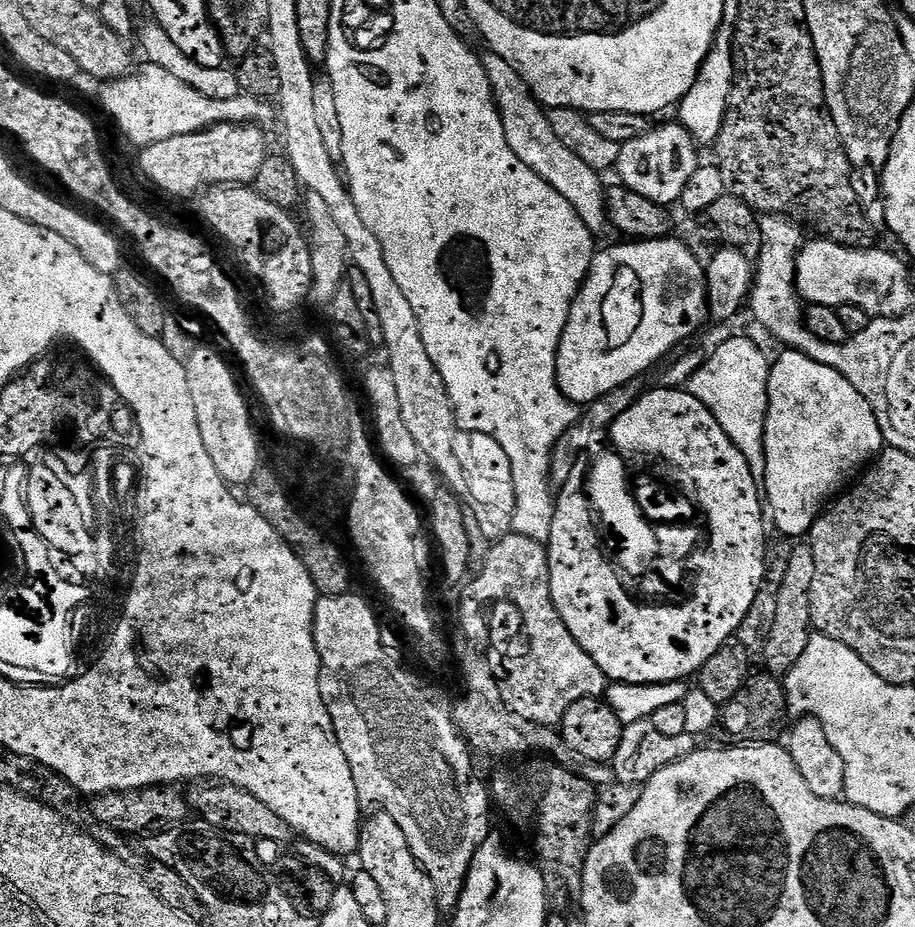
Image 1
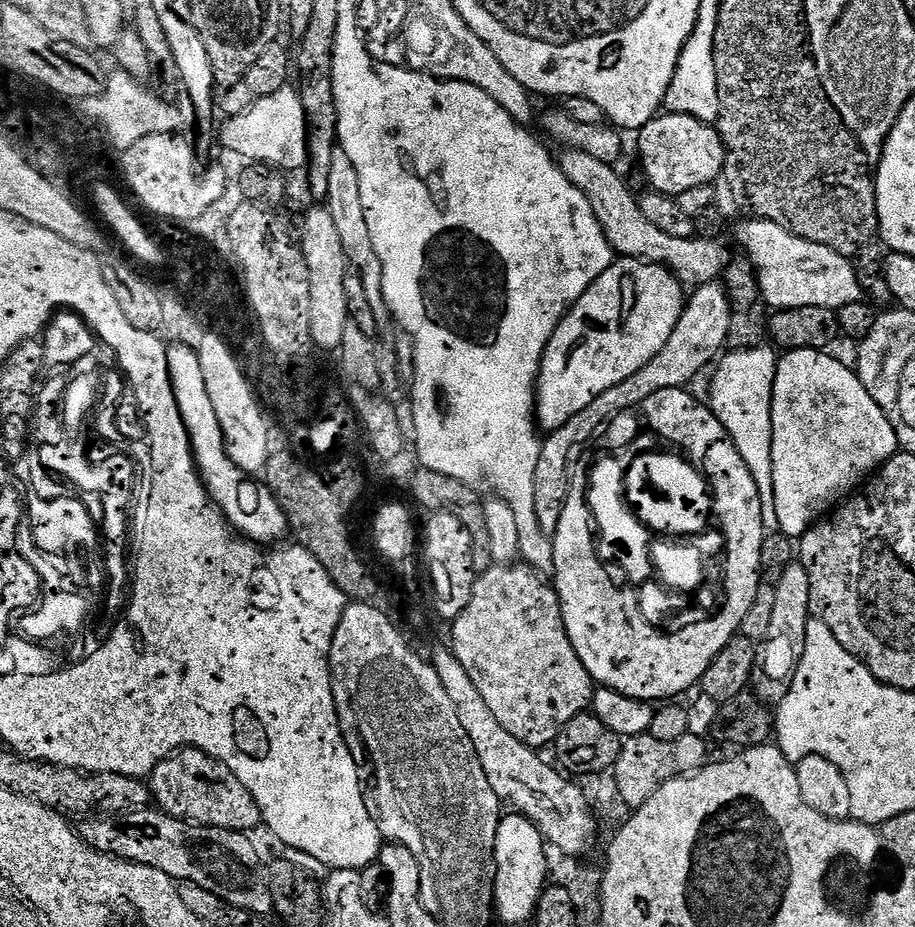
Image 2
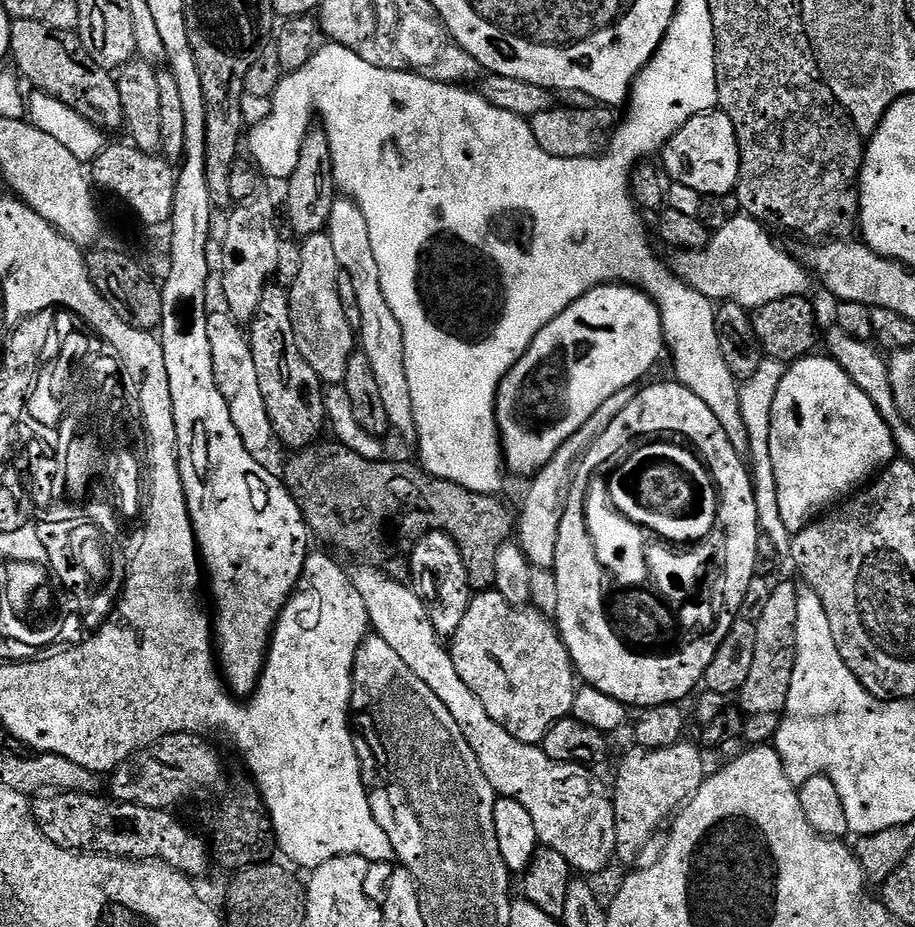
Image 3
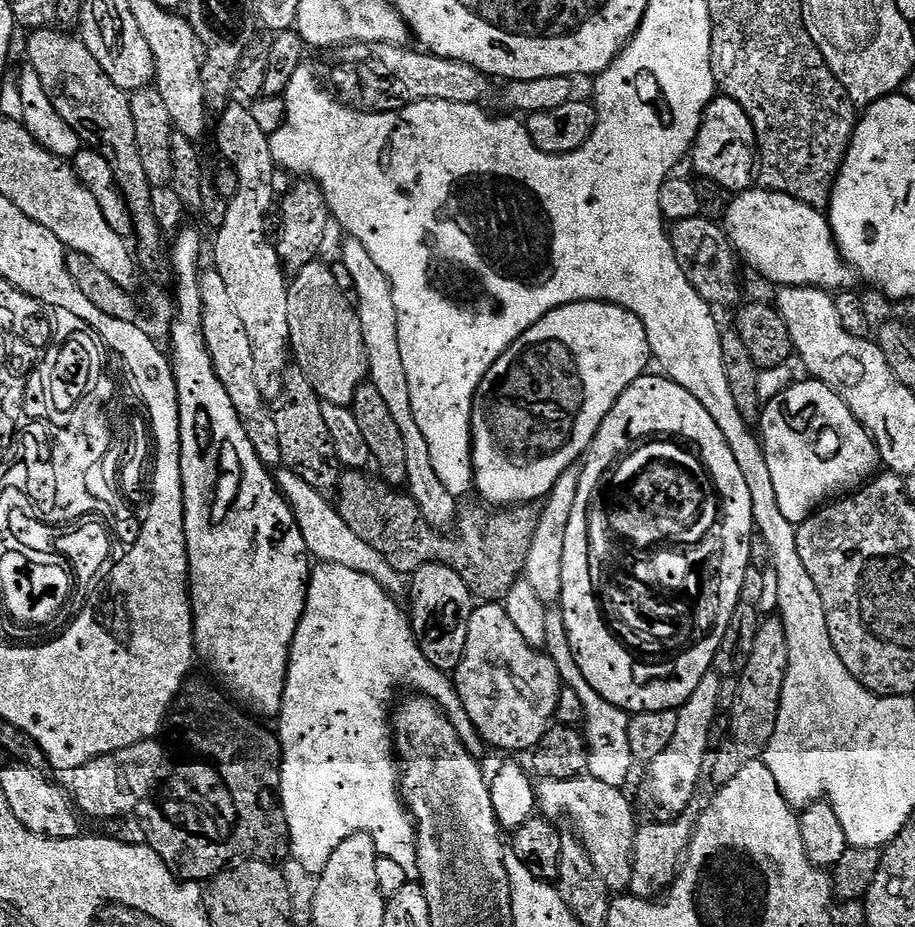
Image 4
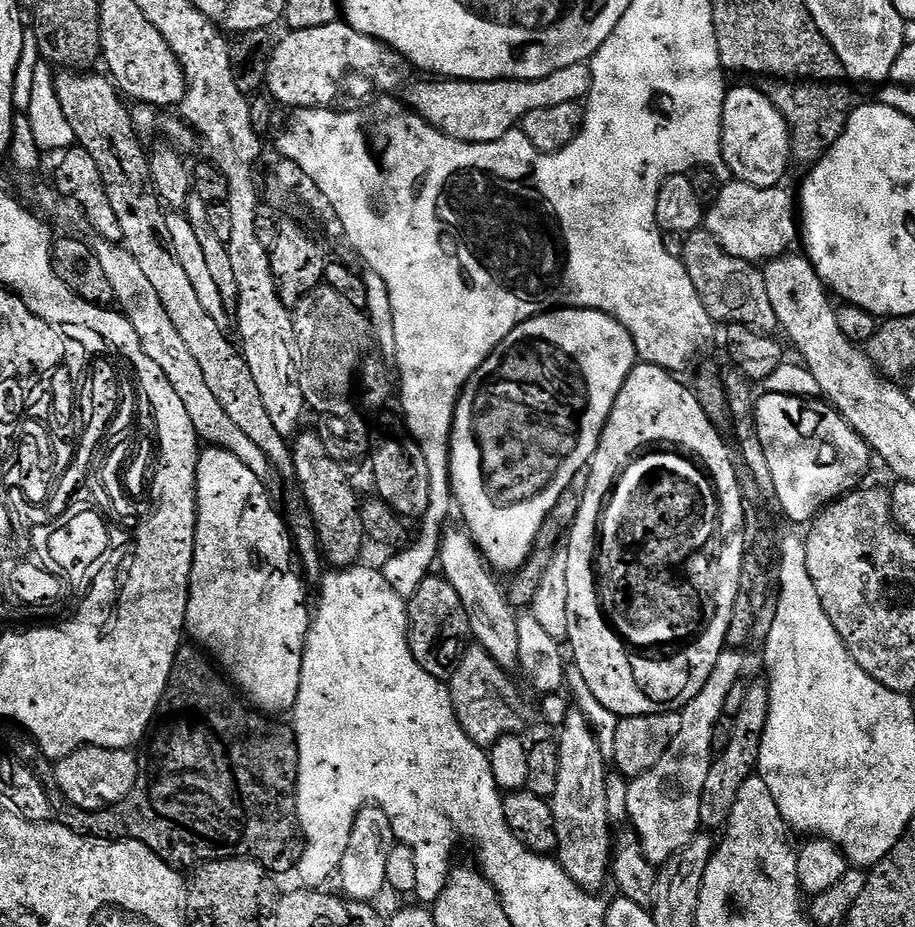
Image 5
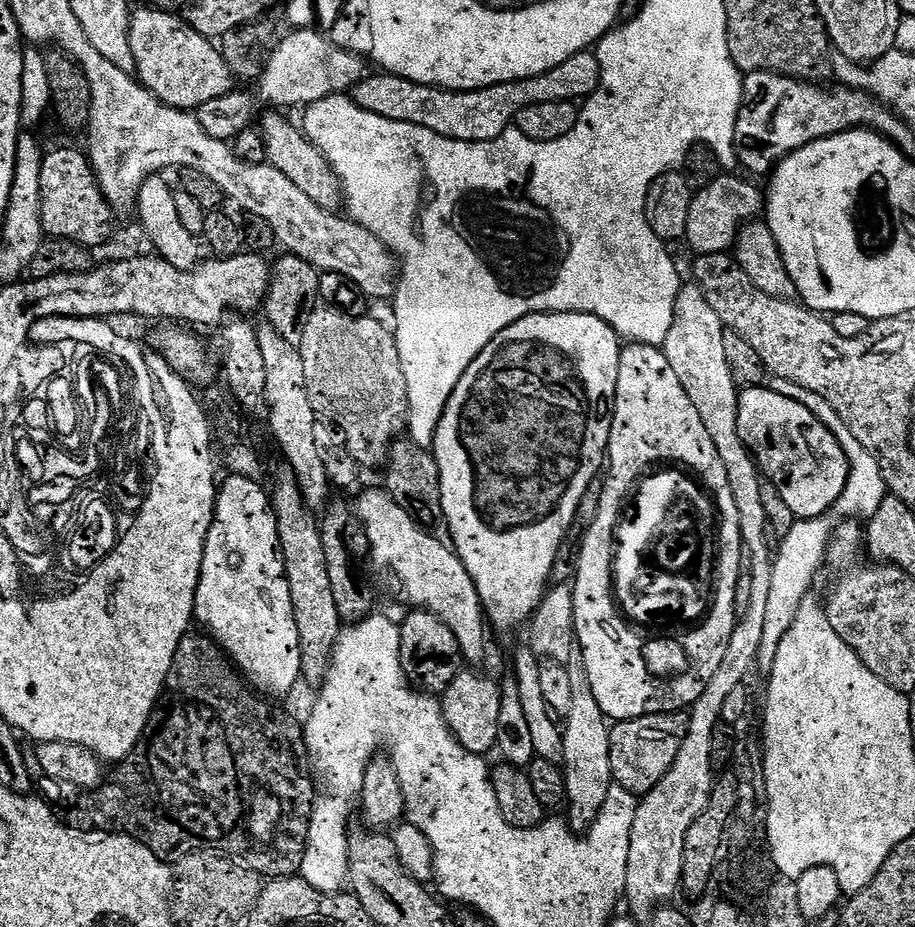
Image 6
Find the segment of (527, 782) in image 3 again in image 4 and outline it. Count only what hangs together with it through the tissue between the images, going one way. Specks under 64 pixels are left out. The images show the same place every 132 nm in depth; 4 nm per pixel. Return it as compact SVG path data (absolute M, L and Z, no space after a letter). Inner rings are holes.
M280 466L277 469L274 472L276 487L284 495L284 501L292 507L292 513L298 522L298 530L302 530L302 538L306 538L309 557L326 564L350 566L377 580L389 594L397 594L396 592L402 591L403 588L405 591L405 577L394 571L390 562L386 562L386 558L382 558L382 554L378 554L374 546L362 542L362 538L358 538L358 534L354 534L354 530L346 526L342 514L325 493L314 490L314 486L310 486L303 478L298 478L298 474L294 474L288 468ZM587 774L574 779L554 780L541 777L536 787L539 811L547 819L556 822L559 816L569 816L576 827L575 835L589 852L599 877L612 894L624 894L632 887L634 874L634 846L638 819L625 793L618 787L609 786Z

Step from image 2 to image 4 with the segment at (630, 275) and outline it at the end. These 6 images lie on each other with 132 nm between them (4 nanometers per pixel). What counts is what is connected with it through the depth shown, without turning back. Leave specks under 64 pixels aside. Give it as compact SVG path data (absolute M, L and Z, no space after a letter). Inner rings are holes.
M583 300L577 304L567 304L561 308L555 308L550 314L546 314L526 334L522 334L509 348L490 366L490 370L482 378L482 382L476 391L476 397L472 403L472 478L475 491L480 491L481 501L492 506L515 506L517 504L531 504L540 502L548 495L548 491L556 485L558 478L566 469L573 467L592 447L592 440L598 434L606 414L618 402L618 398L627 388L633 384L639 376L649 371L648 364L652 360L650 342L646 338L646 326L630 310L619 308L613 304L603 304L600 300Z

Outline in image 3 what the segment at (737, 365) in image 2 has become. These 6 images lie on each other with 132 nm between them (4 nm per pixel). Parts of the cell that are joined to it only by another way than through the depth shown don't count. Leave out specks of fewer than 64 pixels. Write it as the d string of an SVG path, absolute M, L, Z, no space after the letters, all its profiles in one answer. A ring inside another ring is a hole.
M761 359L758 370L754 370L754 374L750 374L750 378L743 381L738 388L742 422L746 422L746 434L748 435L746 456L750 461L752 489L758 506L760 531L781 550L789 547L790 534L786 530L786 522L782 522L782 514L778 514L778 486L774 478L774 462L770 462L770 418L774 410L774 394L778 394L778 386L784 377L785 367L785 361Z

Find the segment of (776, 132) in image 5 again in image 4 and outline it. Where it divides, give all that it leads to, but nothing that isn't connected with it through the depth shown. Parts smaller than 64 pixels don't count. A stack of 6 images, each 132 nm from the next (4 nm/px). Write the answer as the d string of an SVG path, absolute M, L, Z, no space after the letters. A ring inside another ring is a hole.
M720 94L708 105L692 144L691 160L692 168L698 175L713 180L718 187L725 188L728 194L746 192L753 187L758 172L756 131L746 110L742 110L734 98Z

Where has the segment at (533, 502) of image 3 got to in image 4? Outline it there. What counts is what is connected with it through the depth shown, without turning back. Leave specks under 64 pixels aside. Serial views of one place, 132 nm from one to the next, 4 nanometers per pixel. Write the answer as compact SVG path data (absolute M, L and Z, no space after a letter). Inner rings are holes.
M573 466L558 478L558 482L548 491L542 507L544 513L538 518L538 530L534 530L534 542L530 554L526 554L523 579L530 582L534 594L549 606L555 605L562 594L562 550L566 550L566 526L570 526L570 510L574 510L574 498L578 498L578 482L581 469Z

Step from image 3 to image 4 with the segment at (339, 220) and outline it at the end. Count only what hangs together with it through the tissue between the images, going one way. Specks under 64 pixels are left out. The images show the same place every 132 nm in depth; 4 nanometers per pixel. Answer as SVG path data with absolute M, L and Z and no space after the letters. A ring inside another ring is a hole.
M351 238L345 241L340 248L338 260L346 266L346 270L350 270L354 307L362 322L362 342L366 342L368 380L376 387L378 394L382 394L398 431L402 433L402 443L406 446L406 491L414 498L420 516L433 530L451 529L458 515L458 496L457 493L446 490L446 486L442 486L434 466L430 463L430 446L426 446L426 437L422 434L418 422L414 422L414 406L410 406L410 382L406 382L402 350L398 350L398 310L394 310L392 287L386 274L378 270L374 258L370 258L366 246L362 246L362 242Z

